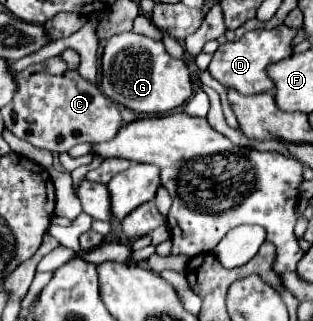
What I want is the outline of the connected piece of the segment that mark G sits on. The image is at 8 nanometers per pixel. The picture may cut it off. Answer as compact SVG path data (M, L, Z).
M120 33L114 35L104 47L102 93L134 113L160 115L180 107L192 97L192 81L186 63L170 57L162 41L136 33Z

